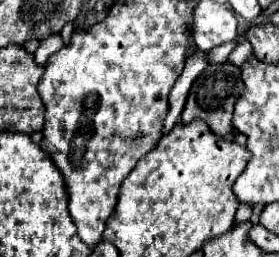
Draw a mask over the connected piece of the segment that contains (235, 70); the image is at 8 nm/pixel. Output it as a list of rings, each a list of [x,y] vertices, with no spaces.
[[[222,62],[222,64],[212,64],[208,66],[192,84],[184,112],[182,112],[182,122],[190,124],[194,118],[204,120],[210,130],[218,136],[226,136],[230,132],[234,132],[232,126],[232,112],[234,112],[234,102],[236,98],[240,98],[244,90],[244,82],[240,78],[240,68],[230,64],[230,62]]]

